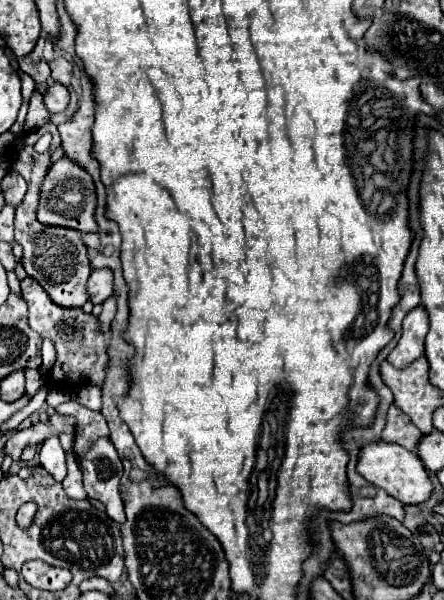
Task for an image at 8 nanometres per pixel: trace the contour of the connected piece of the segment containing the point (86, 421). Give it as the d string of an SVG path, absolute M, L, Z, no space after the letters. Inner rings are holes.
M69 400L63 402L55 408L61 415L70 415L77 418L77 428L75 428L75 454L77 456L85 456L87 448L91 448L91 444L95 444L95 440L99 438L109 438L109 428L107 428L107 420L103 420L101 412L89 410L83 404Z

